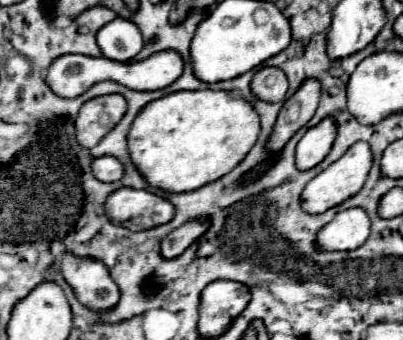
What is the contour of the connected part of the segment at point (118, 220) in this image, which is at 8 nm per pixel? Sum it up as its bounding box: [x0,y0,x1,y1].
[105,187,175,227]

